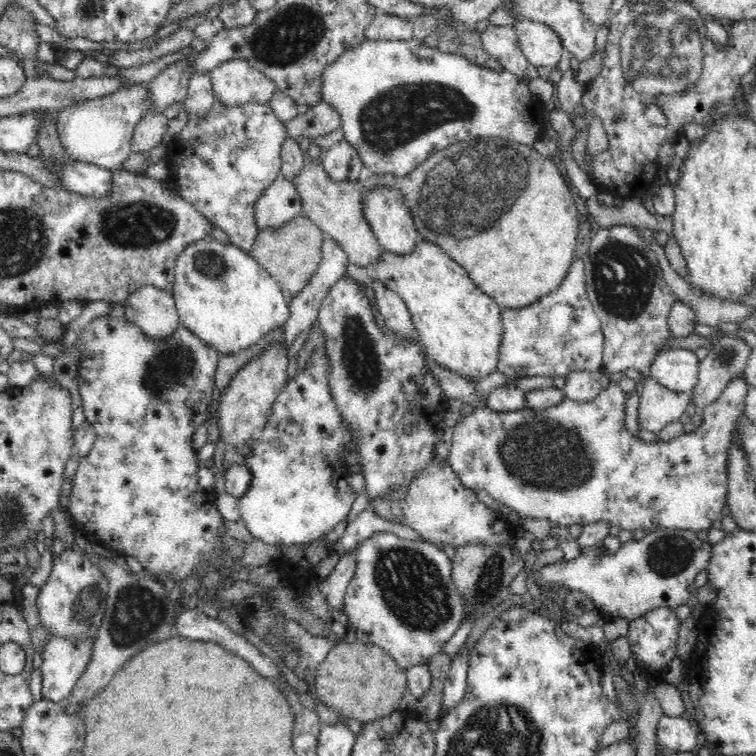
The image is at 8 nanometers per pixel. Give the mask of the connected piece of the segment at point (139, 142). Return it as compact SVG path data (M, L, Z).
M163 112L144 115L134 130L131 152L141 153L156 148L168 130L168 119Z

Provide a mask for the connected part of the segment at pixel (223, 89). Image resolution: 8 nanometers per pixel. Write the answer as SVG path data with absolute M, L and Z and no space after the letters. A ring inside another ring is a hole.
M236 59L220 63L210 71L215 97L228 106L242 106L246 103L266 104L277 91L276 85L261 70L254 68L249 61Z

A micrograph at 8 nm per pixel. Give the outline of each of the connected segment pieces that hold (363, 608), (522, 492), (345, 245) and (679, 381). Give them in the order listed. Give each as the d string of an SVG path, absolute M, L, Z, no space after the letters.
M382 531L374 532L357 545L355 559L355 573L343 603L343 611L349 618L348 638L380 646L404 669L427 664L430 657L440 653L452 638L466 614L463 596L452 582L452 561L442 548L432 543L403 539L392 532Z
M736 376L729 380L724 393L711 406L708 406L704 412L704 418L701 425L695 431L690 433L684 432L669 441L660 440L658 443L646 443L640 437L632 435L624 426L624 412L626 410L626 400L628 399L629 388L626 382L611 382L610 386L602 389L599 396L589 402L572 401L566 398L557 406L548 409L534 411L525 407L524 409L511 412L494 411L489 407L478 408L470 415L463 417L456 423L454 432L450 442L450 450L446 459L448 465L452 467L454 475L459 481L469 489L484 490L494 500L498 500L511 508L512 512L521 517L539 518L558 523L563 527L570 524L578 523L581 525L590 524L602 520L610 528L611 526L619 526L624 530L645 529L653 533L656 529L684 529L694 533L699 530L707 530L712 528L714 520L720 520L722 516L722 508L727 505L728 490L728 457L729 444L731 436L734 434L738 418L743 416L745 410L745 401L748 393L748 383L745 376Z
M316 158L305 162L302 172L294 178L293 183L302 201L303 214L319 226L325 236L333 238L344 249L349 264L367 268L380 258L382 248L364 216L362 192L384 180L384 174L364 168L355 182L338 182L328 176L323 164Z
M666 349L651 364L650 377L667 390L691 393L698 380L700 361L688 349Z

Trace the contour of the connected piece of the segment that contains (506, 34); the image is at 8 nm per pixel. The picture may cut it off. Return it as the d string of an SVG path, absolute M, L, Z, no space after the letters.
M489 24L485 31L481 32L481 43L484 53L500 62L504 69L518 75L518 78L523 77L529 62L519 47L513 25Z

